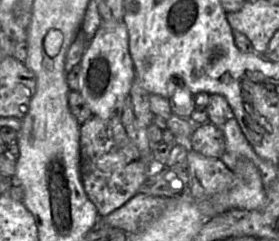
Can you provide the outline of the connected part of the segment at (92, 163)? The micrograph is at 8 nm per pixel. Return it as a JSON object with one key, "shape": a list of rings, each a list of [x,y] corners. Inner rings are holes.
{"shape":[[[92,116],[80,125],[80,172],[86,195],[95,205],[98,214],[106,216],[134,197],[147,179],[148,166],[137,147],[131,142],[118,116],[103,119]]]}

